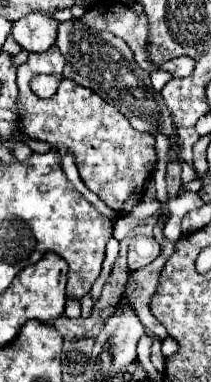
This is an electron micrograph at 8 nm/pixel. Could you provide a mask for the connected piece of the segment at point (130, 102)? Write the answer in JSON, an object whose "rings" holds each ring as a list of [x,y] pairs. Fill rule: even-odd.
{"rings":[[[70,19],[70,21],[64,21],[64,23],[58,25],[56,45],[66,59],[66,69],[62,73],[62,75],[66,75],[66,79],[72,79],[74,83],[78,83],[82,87],[90,87],[102,99],[106,99],[106,103],[116,105],[118,111],[128,117],[128,121],[132,123],[132,127],[136,131],[150,133],[150,135],[162,133],[168,139],[174,139],[172,145],[176,145],[178,151],[168,161],[166,183],[168,183],[168,195],[176,197],[178,187],[182,183],[180,181],[182,143],[180,143],[180,137],[178,137],[178,131],[176,131],[178,127],[174,125],[172,113],[166,107],[162,95],[158,91],[154,91],[152,81],[150,81],[150,73],[146,73],[138,67],[138,63],[134,61],[134,53],[126,45],[126,41],[112,35],[110,31],[94,31],[86,23],[82,23],[78,19]]]}

